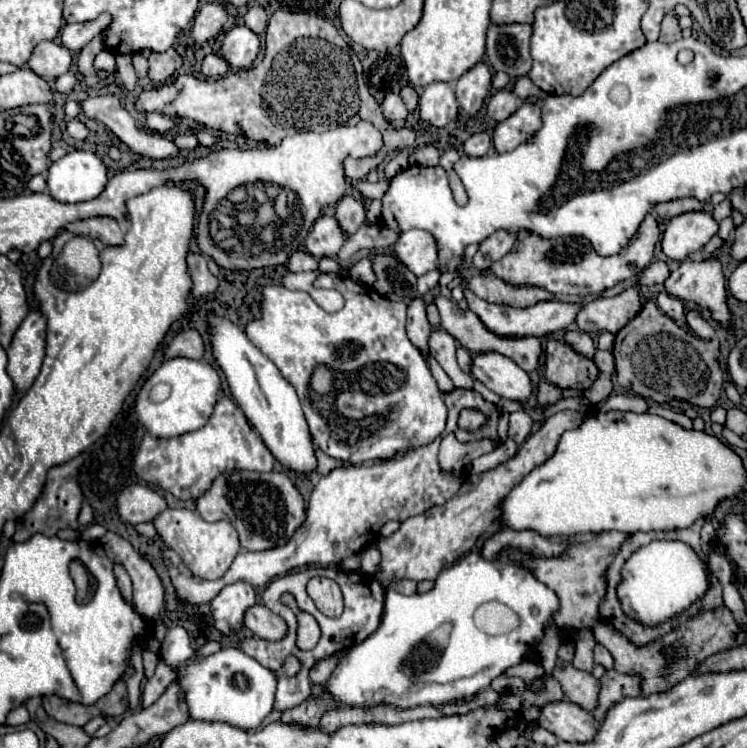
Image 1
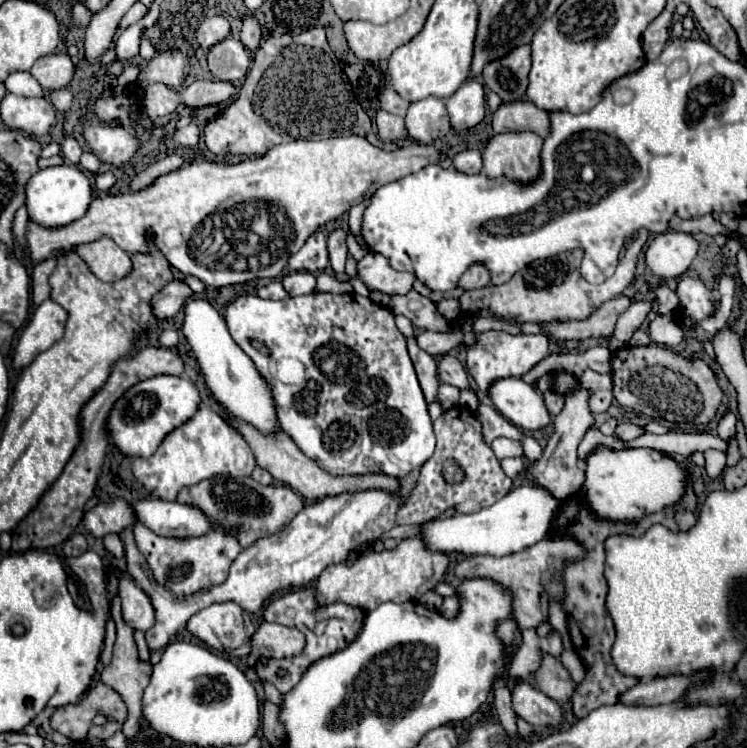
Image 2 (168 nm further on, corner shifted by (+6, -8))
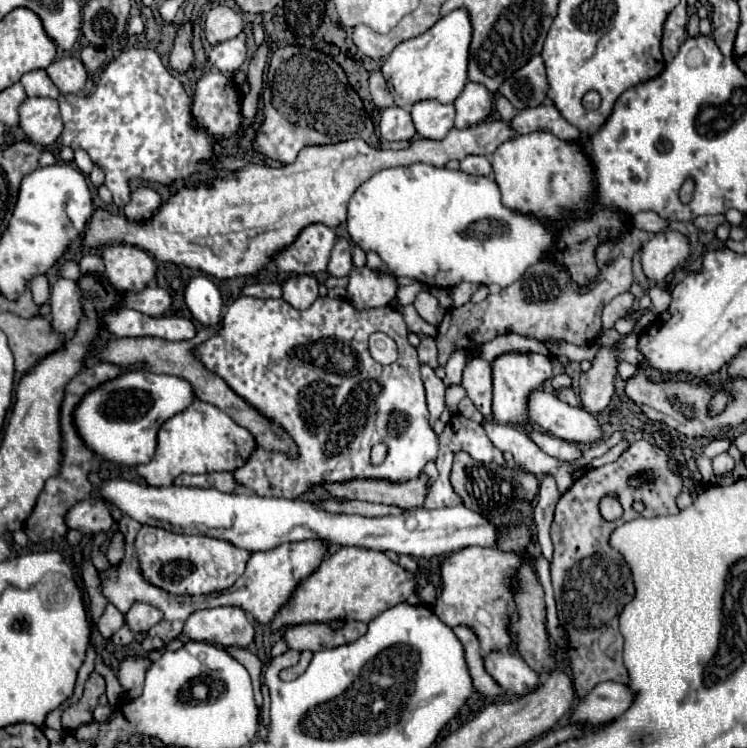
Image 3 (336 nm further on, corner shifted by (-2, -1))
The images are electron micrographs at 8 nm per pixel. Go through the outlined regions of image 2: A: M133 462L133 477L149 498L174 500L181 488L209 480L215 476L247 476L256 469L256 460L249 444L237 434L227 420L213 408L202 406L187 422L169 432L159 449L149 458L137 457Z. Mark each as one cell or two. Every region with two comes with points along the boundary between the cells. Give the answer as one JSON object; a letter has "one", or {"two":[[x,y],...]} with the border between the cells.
{"A":"one"}

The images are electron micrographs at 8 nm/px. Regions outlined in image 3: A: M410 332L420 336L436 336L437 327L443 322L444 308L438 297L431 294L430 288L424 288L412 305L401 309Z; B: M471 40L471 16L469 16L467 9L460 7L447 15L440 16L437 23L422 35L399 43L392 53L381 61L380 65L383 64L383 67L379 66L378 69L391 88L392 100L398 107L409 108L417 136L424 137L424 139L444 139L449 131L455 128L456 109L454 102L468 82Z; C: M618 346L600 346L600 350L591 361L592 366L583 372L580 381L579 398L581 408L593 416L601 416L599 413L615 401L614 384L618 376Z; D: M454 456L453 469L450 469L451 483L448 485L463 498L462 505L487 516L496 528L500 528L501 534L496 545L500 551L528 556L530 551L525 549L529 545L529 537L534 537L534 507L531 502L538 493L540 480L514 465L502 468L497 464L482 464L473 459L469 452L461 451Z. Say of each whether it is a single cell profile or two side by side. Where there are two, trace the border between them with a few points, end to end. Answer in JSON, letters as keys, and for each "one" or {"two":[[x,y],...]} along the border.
{"A":{"two":[[412,305],[424,320],[436,327]]},"B":{"two":[[453,104],[450,102],[443,103],[435,98],[424,98],[417,100],[408,107]]},"C":"one","D":"one"}

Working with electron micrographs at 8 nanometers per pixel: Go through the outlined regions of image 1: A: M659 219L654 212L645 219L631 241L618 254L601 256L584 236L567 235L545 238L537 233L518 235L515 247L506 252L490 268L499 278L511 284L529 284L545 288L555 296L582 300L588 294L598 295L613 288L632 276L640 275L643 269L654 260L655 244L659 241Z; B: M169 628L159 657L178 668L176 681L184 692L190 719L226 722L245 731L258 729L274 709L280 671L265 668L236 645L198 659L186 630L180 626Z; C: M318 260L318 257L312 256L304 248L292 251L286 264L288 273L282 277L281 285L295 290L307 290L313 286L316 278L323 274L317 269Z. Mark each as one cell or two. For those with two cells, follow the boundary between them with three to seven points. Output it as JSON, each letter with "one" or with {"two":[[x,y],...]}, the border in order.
{"A":"one","B":"one","C":{"two":[[317,270],[302,271],[288,271]]}}

